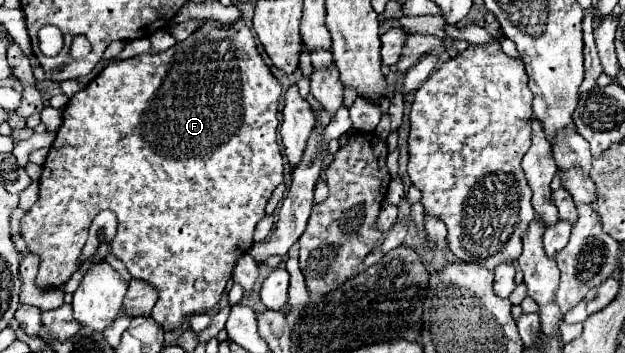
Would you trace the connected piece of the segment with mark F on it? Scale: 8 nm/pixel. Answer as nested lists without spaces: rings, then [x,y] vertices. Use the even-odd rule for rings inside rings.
[[[208,20],[200,26],[200,30],[190,34],[184,42],[176,42],[172,48],[168,48],[164,52],[140,54],[140,56],[134,56],[124,62],[108,64],[84,90],[80,90],[76,96],[72,96],[68,100],[68,104],[64,106],[64,122],[56,134],[56,140],[50,148],[50,154],[44,162],[44,172],[40,178],[40,198],[32,206],[32,210],[26,212],[26,216],[22,218],[22,236],[28,244],[28,250],[42,258],[36,284],[40,288],[58,288],[64,282],[68,282],[68,278],[76,272],[78,256],[80,256],[82,246],[86,242],[92,218],[102,210],[112,210],[118,216],[118,234],[116,234],[114,242],[110,244],[112,254],[126,264],[128,272],[134,278],[150,282],[160,292],[160,298],[158,298],[150,316],[164,330],[172,332],[172,330],[180,328],[182,322],[188,320],[192,314],[212,310],[222,298],[222,292],[226,288],[226,282],[232,276],[232,268],[234,268],[236,260],[250,250],[254,226],[264,218],[264,208],[266,208],[274,188],[284,182],[284,162],[282,162],[282,152],[280,152],[278,138],[276,138],[276,130],[278,130],[278,116],[276,114],[278,114],[280,94],[282,94],[282,86],[278,84],[278,80],[272,76],[272,72],[264,64],[262,56],[258,54],[254,36],[252,36],[250,28],[244,24],[244,20],[240,20],[234,26],[224,26],[218,20]],[[166,234],[174,238],[172,240],[174,246],[170,246],[170,248],[164,244],[160,246],[160,240],[162,240],[160,236],[166,236]],[[198,282],[204,282],[202,290],[200,290]]]

